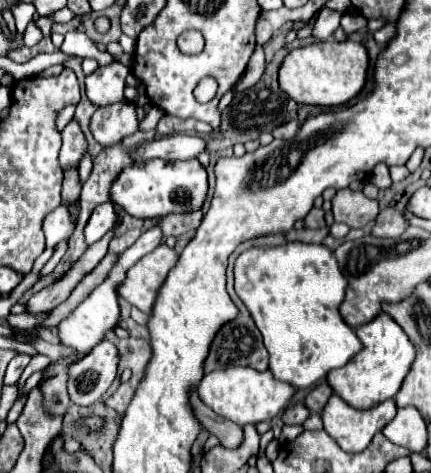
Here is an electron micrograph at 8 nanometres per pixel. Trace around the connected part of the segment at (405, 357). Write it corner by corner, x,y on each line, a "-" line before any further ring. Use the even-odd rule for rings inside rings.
380,311
370,323
360,325
354,333
362,341
362,351
356,353
344,367
332,369
328,373
328,383
334,393
338,393
352,407
368,409
376,407
376,403
392,399
398,393
400,383
410,371
414,349
412,343
408,343
404,331
400,331
400,325
384,311

